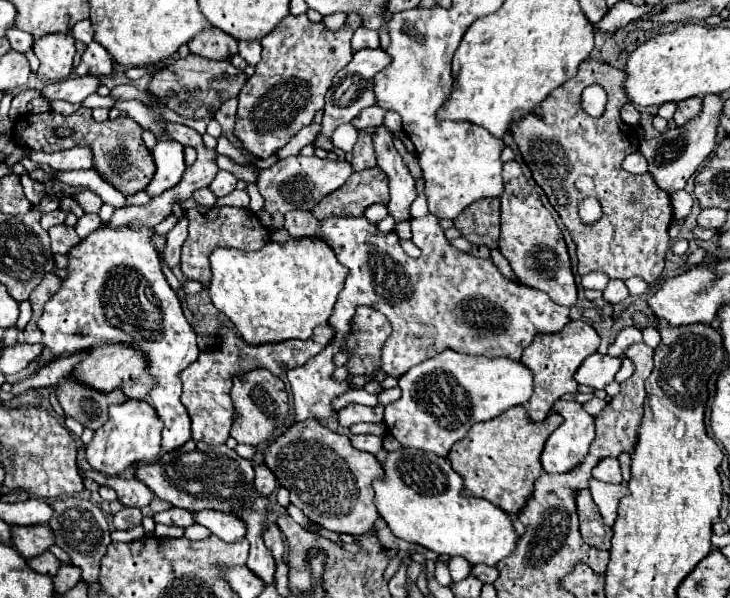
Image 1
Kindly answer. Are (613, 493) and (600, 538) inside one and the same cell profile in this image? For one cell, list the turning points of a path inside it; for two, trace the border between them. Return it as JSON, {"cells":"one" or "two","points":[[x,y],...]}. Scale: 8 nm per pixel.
{"cells":"two","points":[[588,488],[590,490],[594,503],[596,503],[597,508],[600,510],[604,523],[608,527],[612,527]]}

